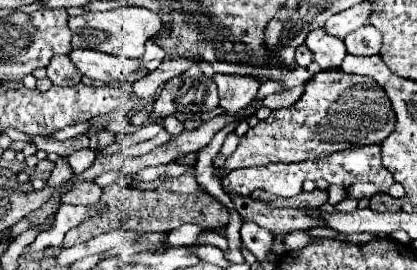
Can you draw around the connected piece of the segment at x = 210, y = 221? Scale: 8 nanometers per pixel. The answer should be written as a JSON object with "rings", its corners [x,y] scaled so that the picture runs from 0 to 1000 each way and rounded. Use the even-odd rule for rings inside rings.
{"rings":[[[460,607],[441,615],[436,652],[393,667],[374,704],[331,704],[321,689],[283,689],[283,681],[254,689],[245,704],[240,748],[254,763],[254,778],[177,837],[158,867],[149,911],[163,919],[163,911],[211,896],[216,881],[278,844],[312,844],[336,859],[403,859],[427,844],[432,830],[460,822],[460,830],[475,830],[484,852],[499,852],[499,844],[537,844],[547,837],[547,815],[552,815],[552,778],[523,733],[504,726],[480,696],[480,681],[470,674],[470,637]]]}

